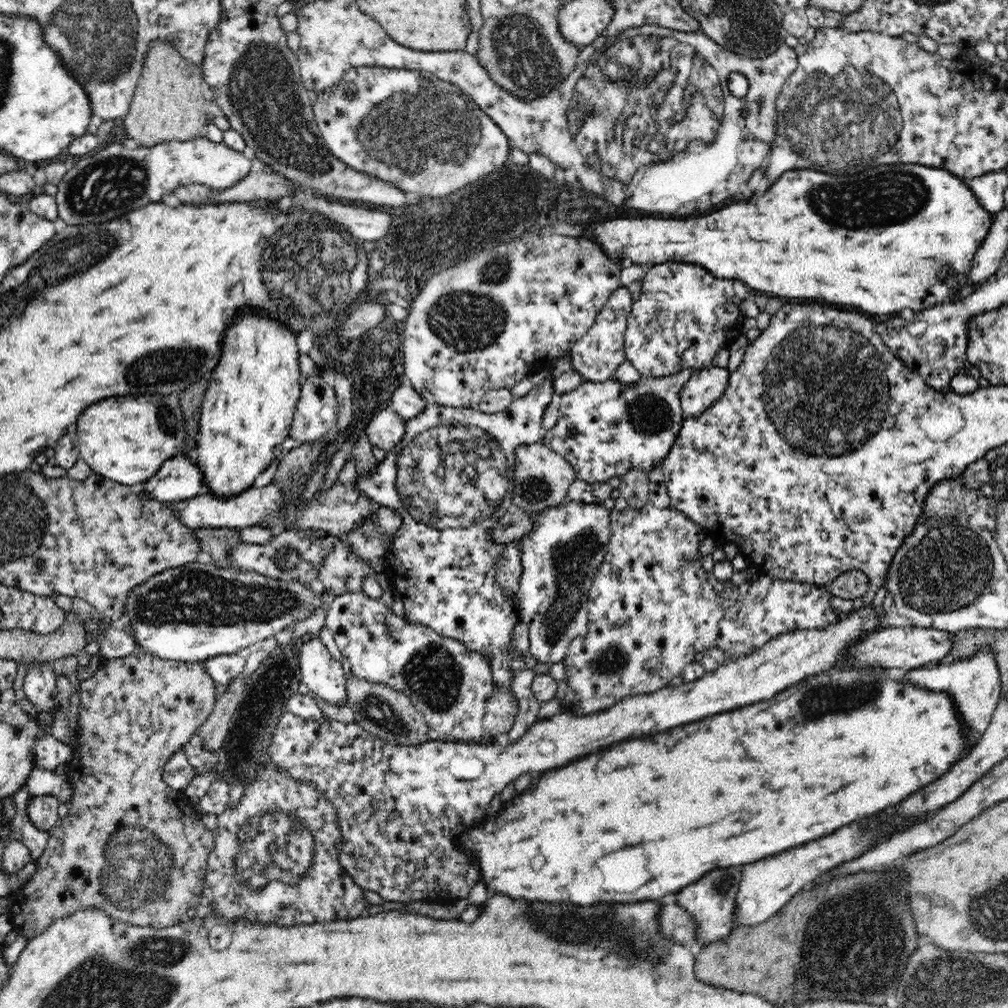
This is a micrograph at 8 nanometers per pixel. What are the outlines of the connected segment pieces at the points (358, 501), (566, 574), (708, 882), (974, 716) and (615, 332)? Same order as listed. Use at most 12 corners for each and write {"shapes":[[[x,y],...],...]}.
{"shapes":[[[350,458],[301,506],[273,484],[172,503],[190,529],[326,530],[376,514]],[[603,504],[546,508],[515,594],[540,664],[586,636]],[[740,867],[718,868],[676,894],[699,947],[739,927]],[[986,645],[904,678],[954,696],[974,748],[1000,696]],[[614,290],[590,331],[572,344],[582,380],[612,379],[627,359],[633,301]]]}

